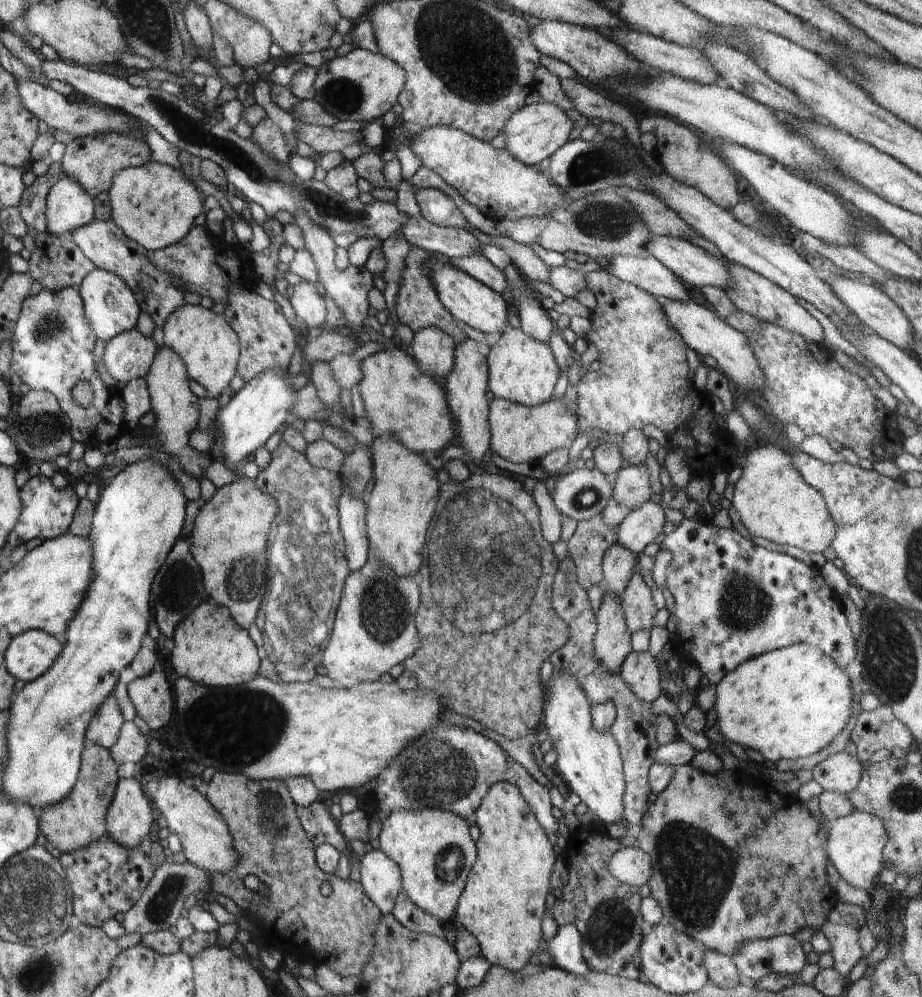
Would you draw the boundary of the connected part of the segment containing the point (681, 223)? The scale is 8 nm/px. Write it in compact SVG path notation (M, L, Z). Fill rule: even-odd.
M622 186L615 190L639 210L652 235L676 237L690 242L692 238L701 236L656 195Z

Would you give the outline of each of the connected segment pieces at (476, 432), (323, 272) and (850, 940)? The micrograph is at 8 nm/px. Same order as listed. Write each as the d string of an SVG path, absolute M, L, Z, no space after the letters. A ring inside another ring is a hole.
M464 339L455 348L455 363L453 369L446 376L446 388L449 390L450 409L453 410L461 426L461 438L459 439L462 447L472 460L472 467L482 460L482 454L490 446L490 400L486 396L490 378L490 366L487 358L484 358L478 350L478 341Z
M304 213L292 215L296 224L304 234L306 241L305 248L310 251L312 258L317 266L318 283L320 289L341 308L344 316L347 318L348 328L359 329L368 315L370 304L368 303L368 292L374 287L373 276L366 270L366 267L357 267L352 264L345 269L339 269L336 264L337 245L332 237L319 226L316 226Z
M830 921L826 922L824 930L819 931L824 933L832 946L833 967L843 977L848 977L852 968L863 958L860 945L858 945L859 928L850 924L837 924Z

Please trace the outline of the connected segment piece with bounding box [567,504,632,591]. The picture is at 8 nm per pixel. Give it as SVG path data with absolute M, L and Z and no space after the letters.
M626 505L608 506L602 510L600 514L593 516L590 520L578 521L576 531L572 538L567 542L570 557L577 568L577 579L580 586L583 586L587 591L597 584L603 584L603 568L601 567L602 559L605 550L617 542L617 532L620 523L632 511Z

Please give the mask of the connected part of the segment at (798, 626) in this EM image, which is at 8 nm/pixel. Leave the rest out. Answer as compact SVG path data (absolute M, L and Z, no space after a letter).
M685 516L680 526L666 535L661 548L670 550L672 562L667 571L667 588L675 598L674 616L678 621L676 640L671 649L690 652L693 664L717 685L740 665L764 653L796 643L810 643L833 658L837 667L846 669L858 662L856 639L844 615L841 594L822 578L818 568L806 565L790 555L768 550L732 529L700 522Z

